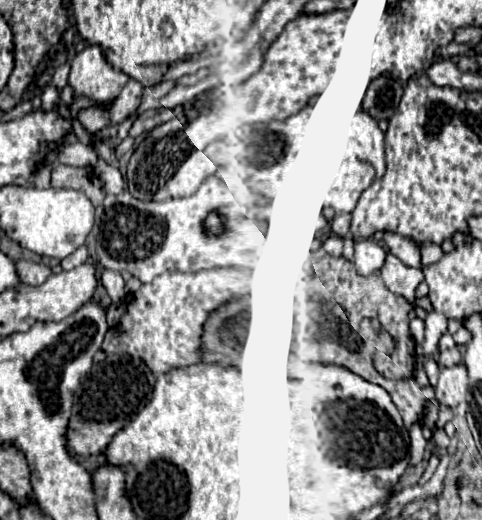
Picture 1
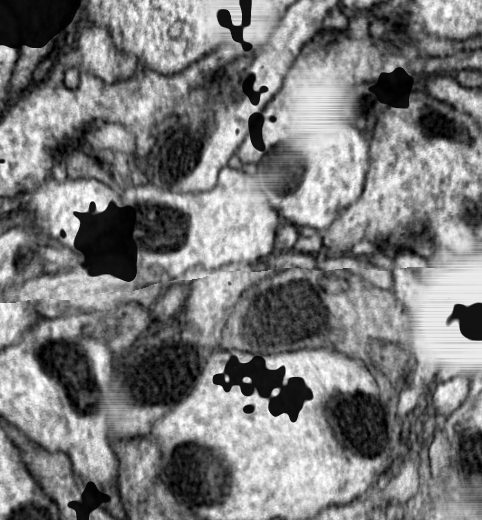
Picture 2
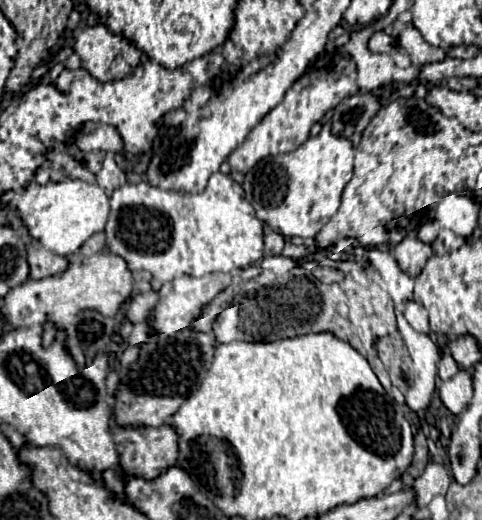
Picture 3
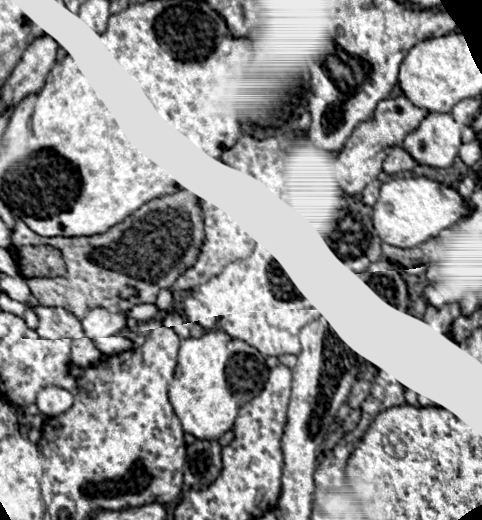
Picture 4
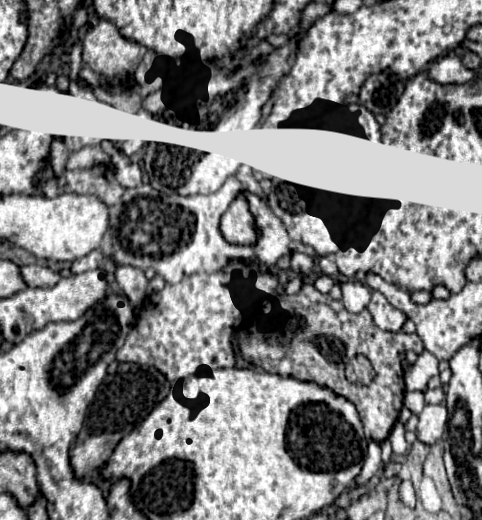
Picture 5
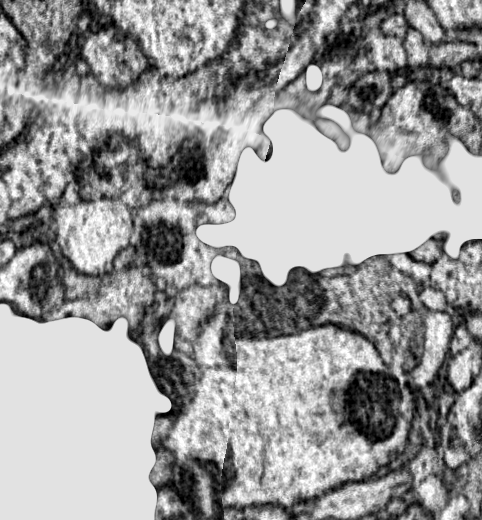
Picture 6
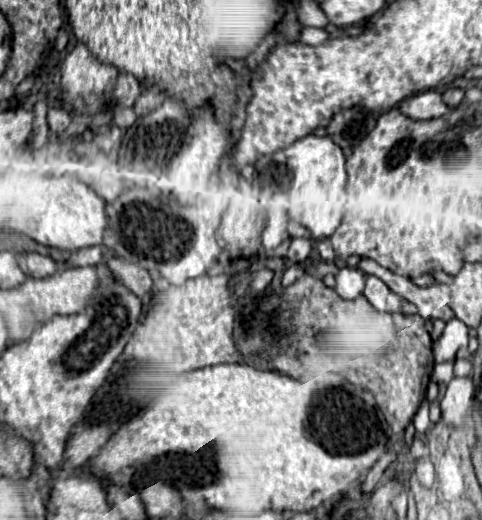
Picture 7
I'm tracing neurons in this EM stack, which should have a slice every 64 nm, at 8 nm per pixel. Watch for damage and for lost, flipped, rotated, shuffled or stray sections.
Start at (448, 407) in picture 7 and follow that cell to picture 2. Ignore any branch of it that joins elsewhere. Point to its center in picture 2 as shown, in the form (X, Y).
(450, 396)

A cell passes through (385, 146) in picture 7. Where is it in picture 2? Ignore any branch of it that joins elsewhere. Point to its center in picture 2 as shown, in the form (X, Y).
(429, 165)

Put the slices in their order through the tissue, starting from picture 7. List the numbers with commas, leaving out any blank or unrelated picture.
7, 5, 1, 4, 2, 3, 6

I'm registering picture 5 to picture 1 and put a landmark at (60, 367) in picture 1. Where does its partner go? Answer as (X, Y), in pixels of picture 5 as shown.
(76, 375)

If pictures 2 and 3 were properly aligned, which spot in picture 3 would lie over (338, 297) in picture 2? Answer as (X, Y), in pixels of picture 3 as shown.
(332, 287)

